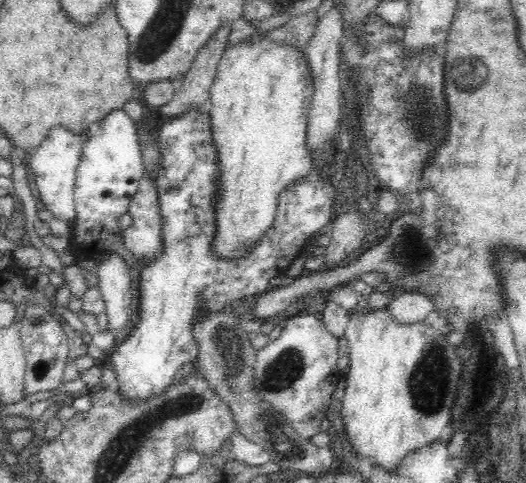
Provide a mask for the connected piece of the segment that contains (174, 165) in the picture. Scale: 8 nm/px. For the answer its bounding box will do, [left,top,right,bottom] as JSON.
[108,110,334,402]

